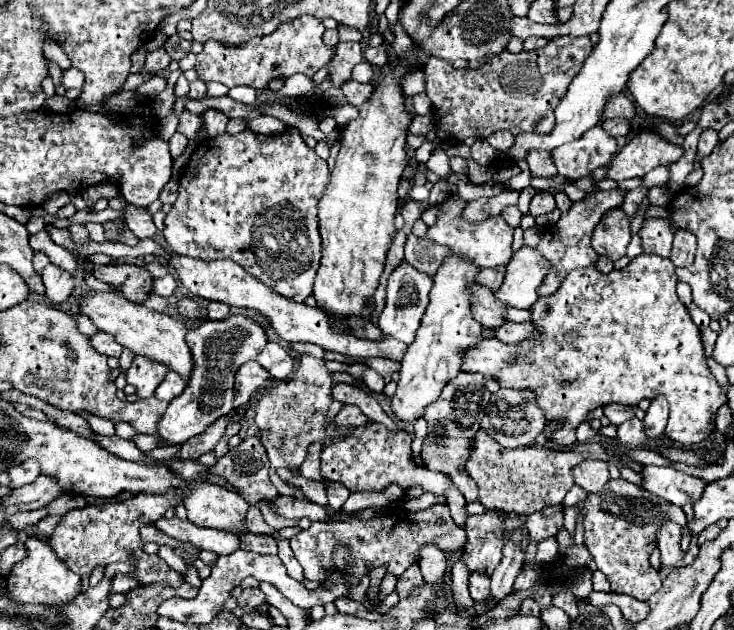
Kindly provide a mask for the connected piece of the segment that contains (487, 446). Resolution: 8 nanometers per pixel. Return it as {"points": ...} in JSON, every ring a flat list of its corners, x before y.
{"points":[[478,430,472,448,470,458,464,466,472,478,476,478,480,486,480,504,484,504,488,510,504,510,504,512,516,512,516,514,534,514,538,510,544,510,544,506,558,506,562,504,566,492,574,486,570,468,580,464,584,458,596,458,596,460,610,460,614,464,628,464,632,470,640,472,642,466,638,462,626,460,626,458,608,458,606,450,600,444,592,442,576,442,568,450,552,450,546,446,520,446,514,450,508,450,500,446,486,430]]}

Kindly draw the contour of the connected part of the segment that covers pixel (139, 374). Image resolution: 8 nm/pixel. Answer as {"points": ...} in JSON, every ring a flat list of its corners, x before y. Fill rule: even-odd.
{"points":[[136,356,132,366,126,372,126,380,128,384,136,386,138,398,150,398,156,386,164,380,166,372,168,372,168,366,160,366,158,362,152,362,150,358]]}

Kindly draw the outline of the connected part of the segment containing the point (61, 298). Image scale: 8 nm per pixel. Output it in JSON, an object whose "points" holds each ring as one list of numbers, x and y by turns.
{"points":[[46,266,42,270,42,280,44,280,44,286,46,286,46,296,52,300,52,302,66,302,68,296,72,294,74,290,74,278,70,272,58,268,58,266]]}

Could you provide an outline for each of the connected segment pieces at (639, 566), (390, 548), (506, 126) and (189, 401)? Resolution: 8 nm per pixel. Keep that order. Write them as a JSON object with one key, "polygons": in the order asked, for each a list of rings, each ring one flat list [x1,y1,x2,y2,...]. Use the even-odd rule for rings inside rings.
{"polygons":[[[608,480,604,490,596,494,588,494,580,504,578,512,584,516,584,544,592,554,598,570,602,570,614,592,630,594,638,600,648,602,656,590,660,590,658,570,650,566,650,554,656,548,656,528,664,518,672,518,672,522,684,526,686,514,682,508,648,494,644,488,618,480]],[[434,504,420,512,402,508,402,512,382,514,370,520,362,520,356,514,338,510,330,514,330,520,312,522,308,530,300,530,294,538,290,538,290,548,296,560,302,564,304,577,323,583,330,572,346,572,348,576,362,580,376,566,384,566,386,574,400,578,402,572,412,566,412,562,418,562,422,544,434,544,442,552,454,554,456,550,464,548,466,540,466,530,454,524,448,504]],[[560,36,550,40,542,50,534,52,518,52,512,54,504,50,502,54,492,56,482,68,478,70,458,70,452,68,448,62,440,58,430,58,424,66,424,78,426,78,426,94,434,104,436,124,440,130,446,130,450,140,464,140,468,136,472,138,486,138,496,130,510,130,514,136,520,132,536,132,536,134,548,134,554,126,554,108,558,100,568,90,568,84,572,78,580,72,584,60,592,52,592,42,588,36,574,38,574,36]],[[232,314,226,320,204,322,200,328,190,330,186,334,186,342,192,352,192,360,196,362,196,366,192,368,192,378,188,380,184,392,168,404,166,414,158,424,158,436,170,446,184,444,188,438,198,436,220,416,232,412,236,370,244,362,256,360,260,350,264,350,268,338,266,330,254,318,244,314]]]}

